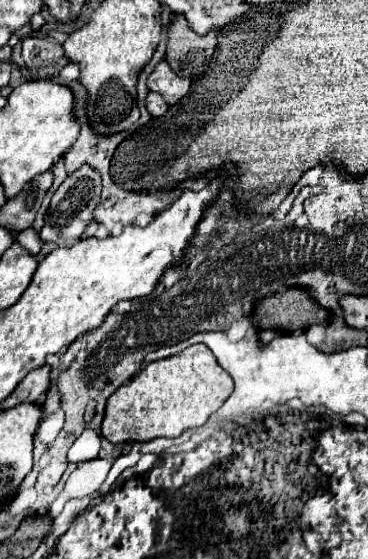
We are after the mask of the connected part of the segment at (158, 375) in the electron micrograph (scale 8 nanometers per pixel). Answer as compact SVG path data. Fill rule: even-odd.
M192 345L178 355L148 363L140 375L112 393L106 401L102 435L110 443L146 443L156 437L178 437L186 429L204 425L232 389L232 377L218 365L212 351L206 345Z

